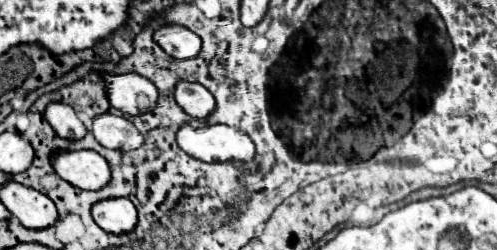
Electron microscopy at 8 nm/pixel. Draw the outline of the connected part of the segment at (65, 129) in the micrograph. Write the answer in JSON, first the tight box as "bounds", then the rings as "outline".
{"bounds":[45,102,87,140],"outline":[[[51,102],[47,106],[47,110],[45,110],[45,118],[47,118],[47,122],[51,124],[51,128],[55,130],[55,134],[59,138],[65,138],[65,140],[81,140],[87,134],[85,124],[77,118],[75,110],[71,106],[67,106],[67,104]]]}

